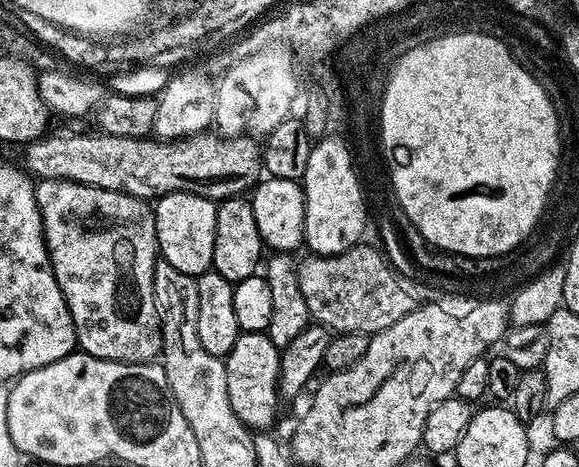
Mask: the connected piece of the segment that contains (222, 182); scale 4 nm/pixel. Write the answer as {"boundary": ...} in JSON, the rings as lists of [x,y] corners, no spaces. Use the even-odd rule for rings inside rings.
{"boundary":[[[101,132],[93,133],[70,134],[67,138],[43,136],[35,142],[25,143],[25,169],[38,180],[59,178],[65,182],[78,182],[82,186],[104,188],[143,200],[157,200],[171,192],[192,192],[215,200],[242,196],[259,181],[263,173],[262,151],[259,143],[254,143],[257,141],[250,136],[227,138],[214,132],[203,132],[193,138],[155,140],[153,137],[125,138]]]}

